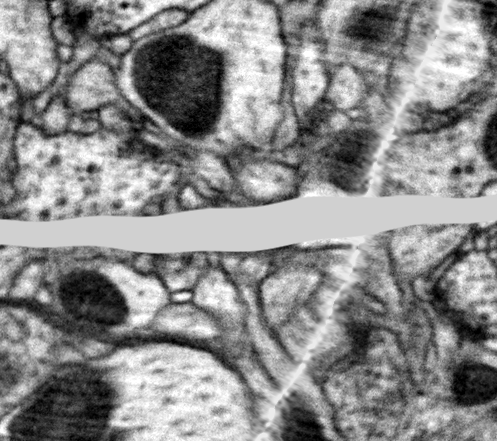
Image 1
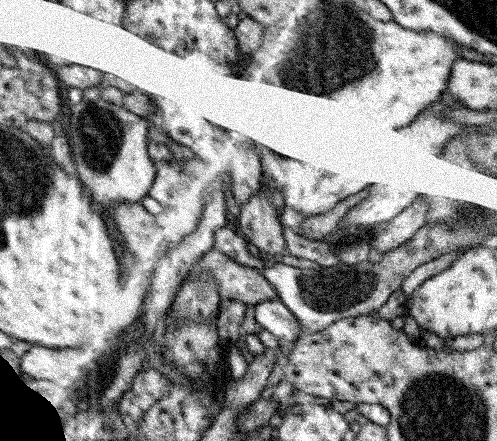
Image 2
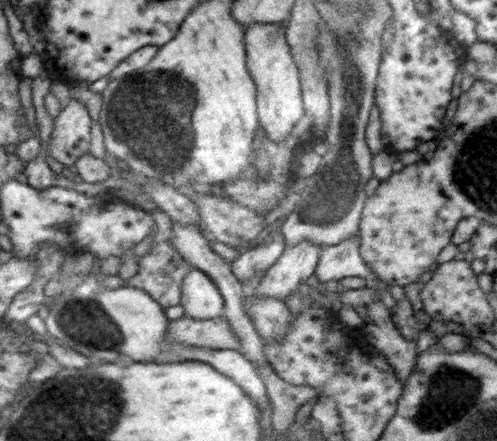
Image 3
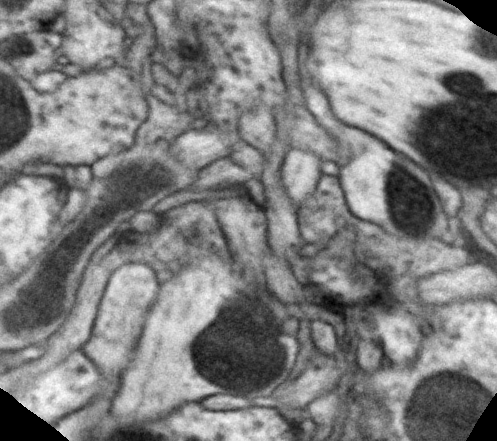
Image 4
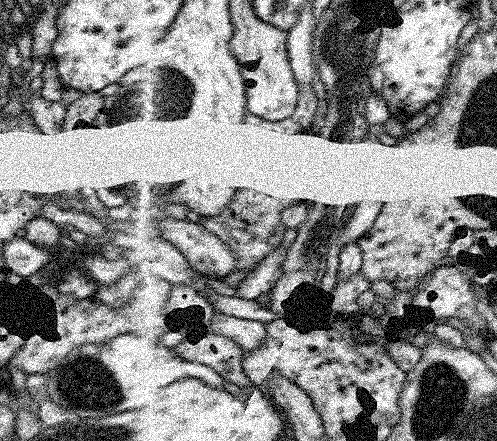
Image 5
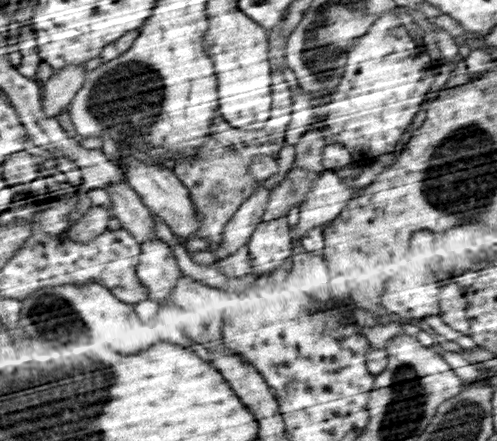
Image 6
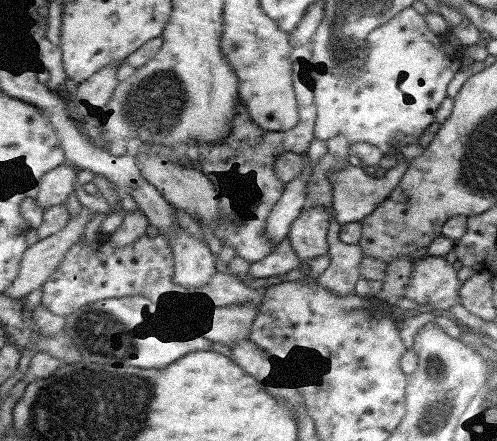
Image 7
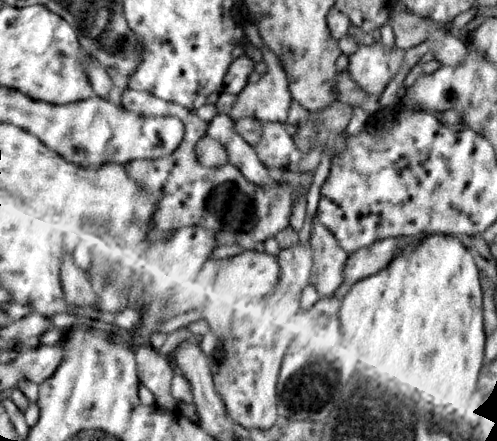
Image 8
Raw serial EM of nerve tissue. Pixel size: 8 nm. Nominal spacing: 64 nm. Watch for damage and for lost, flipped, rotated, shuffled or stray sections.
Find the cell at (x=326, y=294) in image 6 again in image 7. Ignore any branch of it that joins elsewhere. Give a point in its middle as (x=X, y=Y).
(x=341, y=277)

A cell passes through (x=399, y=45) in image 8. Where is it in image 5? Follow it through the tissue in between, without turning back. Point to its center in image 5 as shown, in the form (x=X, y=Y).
(x=484, y=306)

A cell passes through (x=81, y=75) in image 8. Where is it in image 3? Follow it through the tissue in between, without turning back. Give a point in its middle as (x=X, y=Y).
(x=268, y=0)

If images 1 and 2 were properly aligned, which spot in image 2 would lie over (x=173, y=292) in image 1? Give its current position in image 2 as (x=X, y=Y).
(x=150, y=194)

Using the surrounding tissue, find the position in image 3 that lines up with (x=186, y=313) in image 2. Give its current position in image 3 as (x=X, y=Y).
(x=288, y=345)

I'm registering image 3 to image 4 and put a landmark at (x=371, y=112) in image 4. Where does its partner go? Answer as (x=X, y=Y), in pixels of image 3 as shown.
(x=174, y=382)

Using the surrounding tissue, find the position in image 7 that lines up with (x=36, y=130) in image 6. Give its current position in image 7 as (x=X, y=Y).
(x=66, y=144)

